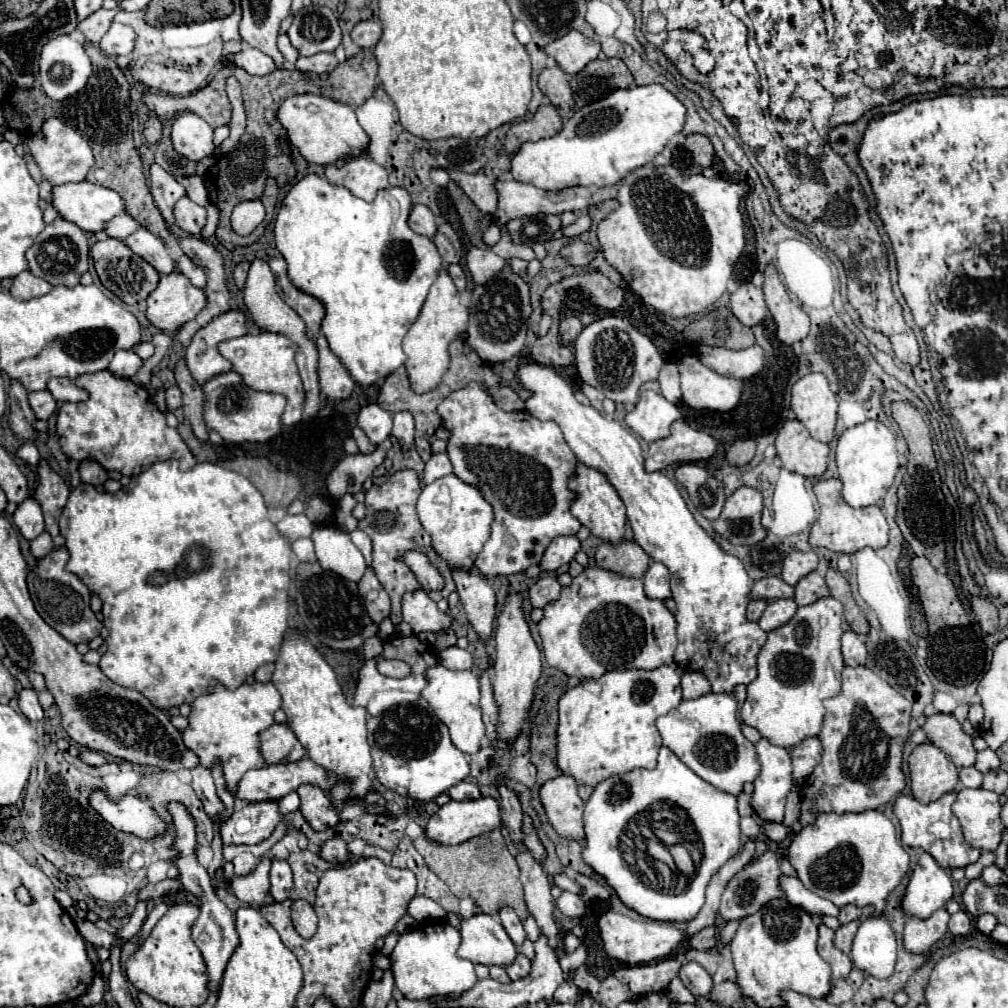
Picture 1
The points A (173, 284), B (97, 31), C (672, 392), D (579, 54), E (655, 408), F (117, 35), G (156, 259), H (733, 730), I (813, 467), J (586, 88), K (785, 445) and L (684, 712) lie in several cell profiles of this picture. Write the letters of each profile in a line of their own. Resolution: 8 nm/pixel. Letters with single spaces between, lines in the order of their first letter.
A
B
C
D
E
F
G
H L
I K
J

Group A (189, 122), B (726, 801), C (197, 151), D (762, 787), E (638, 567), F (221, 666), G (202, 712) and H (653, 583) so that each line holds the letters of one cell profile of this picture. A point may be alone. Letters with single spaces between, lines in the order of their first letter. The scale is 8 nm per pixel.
A C
B
D
E
F
G
H

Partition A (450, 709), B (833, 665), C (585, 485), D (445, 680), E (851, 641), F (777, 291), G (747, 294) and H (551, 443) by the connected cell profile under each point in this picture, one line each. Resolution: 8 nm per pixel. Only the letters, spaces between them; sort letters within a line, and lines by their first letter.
A D
B
C
E
F
G
H

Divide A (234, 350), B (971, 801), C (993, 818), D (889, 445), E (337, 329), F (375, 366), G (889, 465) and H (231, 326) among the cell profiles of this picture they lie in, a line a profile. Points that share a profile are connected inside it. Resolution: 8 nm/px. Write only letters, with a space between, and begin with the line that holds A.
A
B C
D G
E F
H

